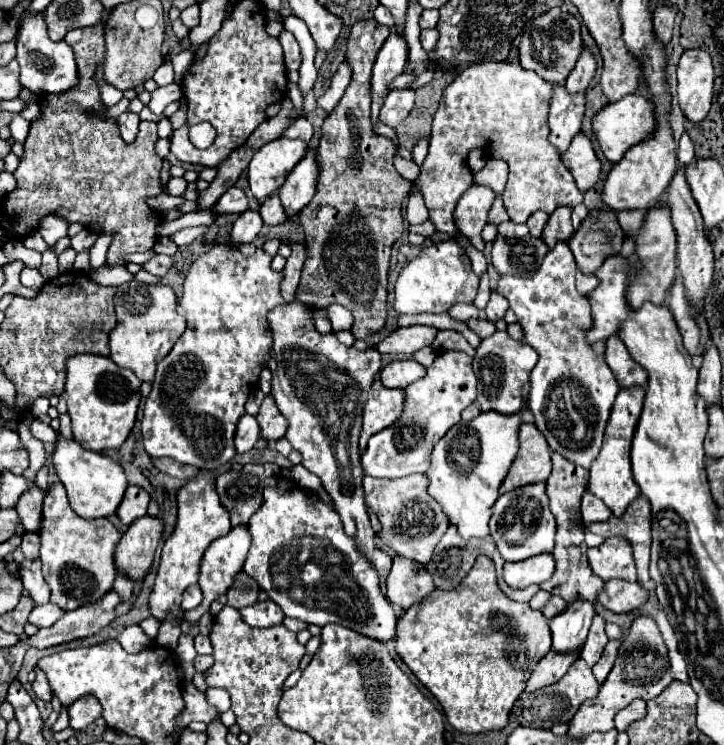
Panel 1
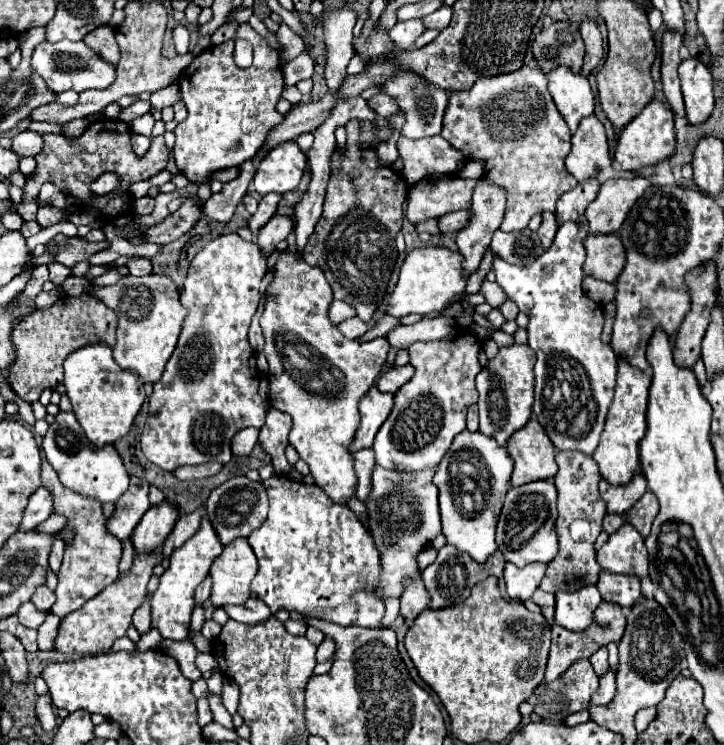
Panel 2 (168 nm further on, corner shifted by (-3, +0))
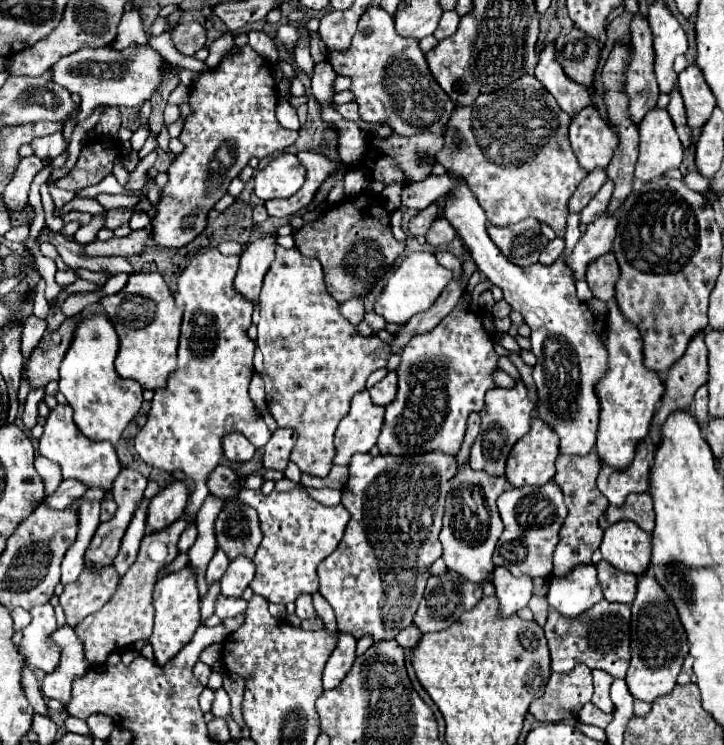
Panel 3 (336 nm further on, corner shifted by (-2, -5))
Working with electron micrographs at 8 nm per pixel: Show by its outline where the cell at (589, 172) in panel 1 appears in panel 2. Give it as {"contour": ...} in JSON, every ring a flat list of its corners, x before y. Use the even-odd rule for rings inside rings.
{"contour":[[596,116,584,118,580,122,576,134,572,136,572,150,566,156,566,170,578,180,598,180,600,184,610,178,633,178,633,172,616,174,612,168,612,160,608,154,608,142,604,134,604,126]]}

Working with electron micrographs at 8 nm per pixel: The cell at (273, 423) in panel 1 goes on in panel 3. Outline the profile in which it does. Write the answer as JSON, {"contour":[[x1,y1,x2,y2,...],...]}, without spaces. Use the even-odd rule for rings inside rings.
{"contour":[[277,429,269,443,265,445,265,455,263,455,263,467,265,469,275,469,275,471,285,471,289,463,291,449,295,445,295,431,291,429]]}

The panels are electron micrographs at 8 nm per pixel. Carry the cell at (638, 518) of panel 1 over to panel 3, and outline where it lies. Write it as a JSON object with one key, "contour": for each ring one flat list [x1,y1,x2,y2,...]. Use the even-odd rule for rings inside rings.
{"contour":[[631,493,621,507,609,505,603,515,599,517,601,529,607,529,615,521,629,519,637,523,643,531,653,531,655,527,655,511,653,511,653,499,649,493]]}

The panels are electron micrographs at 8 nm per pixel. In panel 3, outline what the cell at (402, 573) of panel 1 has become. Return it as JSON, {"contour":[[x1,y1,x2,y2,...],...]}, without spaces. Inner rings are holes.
{"contour":[[409,625,407,629,403,629,399,635,397,635,397,643,403,647,403,649,413,649,421,639,421,631,415,627,415,625]]}

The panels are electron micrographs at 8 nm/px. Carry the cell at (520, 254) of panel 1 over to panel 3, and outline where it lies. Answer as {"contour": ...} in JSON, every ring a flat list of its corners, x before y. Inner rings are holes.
{"contour":[[523,219,507,227,487,225,487,233,501,253,515,265,527,267,539,261,541,251,547,247,547,237,541,233,537,219]]}

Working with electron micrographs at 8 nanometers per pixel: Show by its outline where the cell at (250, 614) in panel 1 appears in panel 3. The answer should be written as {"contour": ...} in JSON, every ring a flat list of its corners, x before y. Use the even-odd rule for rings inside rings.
{"contour":[[219,595,217,601,215,601,215,615,221,617,221,619,243,615,245,611,247,611,247,601,243,601,243,599]]}

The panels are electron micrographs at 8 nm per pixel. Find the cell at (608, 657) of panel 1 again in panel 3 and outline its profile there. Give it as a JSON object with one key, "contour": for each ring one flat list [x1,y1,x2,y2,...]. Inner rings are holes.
{"contour":[[587,703,587,705,579,711,579,715,577,715,577,721,579,721,579,723,595,725,595,727,601,727,601,729,605,729,605,727,611,723,611,719,613,719,613,713,603,713,603,711,599,711,593,703]]}

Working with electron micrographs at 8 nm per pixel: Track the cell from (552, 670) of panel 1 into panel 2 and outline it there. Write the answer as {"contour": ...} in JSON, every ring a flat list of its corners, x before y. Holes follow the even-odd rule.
{"contour":[[602,602,596,608,592,626,588,626,588,630,584,630,580,634,572,634,570,630,560,630,558,626,552,626,552,648,550,648,550,656,548,656,544,680,552,682,552,680,560,678,576,660,590,658,596,652,596,648,606,646,608,642,620,642,620,638,624,634,624,628,626,628,626,616,624,616,622,608,620,606,612,606,608,602]]}

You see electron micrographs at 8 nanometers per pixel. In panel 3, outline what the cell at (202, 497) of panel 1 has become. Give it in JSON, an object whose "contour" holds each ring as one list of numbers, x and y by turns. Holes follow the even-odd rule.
{"contour":[[187,565,185,569,169,573,163,579,159,579,153,591,153,603,155,603,155,627,151,635,151,645,155,651,157,665,165,667,193,639,197,627,201,625,201,615,199,615,201,597,197,591,193,569]]}

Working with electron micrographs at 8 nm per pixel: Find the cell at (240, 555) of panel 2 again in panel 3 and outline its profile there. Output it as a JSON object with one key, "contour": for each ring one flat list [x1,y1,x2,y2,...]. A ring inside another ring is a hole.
{"contour":[[239,557,229,563,225,575,221,577,221,595,227,597,241,597,241,593,249,587,255,575,255,565,247,557]]}

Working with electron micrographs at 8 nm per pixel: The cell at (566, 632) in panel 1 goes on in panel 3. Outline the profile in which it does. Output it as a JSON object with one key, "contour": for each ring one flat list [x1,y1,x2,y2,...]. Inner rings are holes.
{"contour":[[575,565,565,577,551,579,547,601,567,617,581,615,603,599,595,565]]}

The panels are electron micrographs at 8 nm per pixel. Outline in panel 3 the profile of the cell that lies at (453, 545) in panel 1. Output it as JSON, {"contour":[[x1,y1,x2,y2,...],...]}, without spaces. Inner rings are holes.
{"contour":[[447,571,439,577,429,577,427,587,425,587,425,597,419,603,419,609,413,617,413,623,419,627,421,633,431,633,431,631,443,631,451,623,455,623,465,611,473,609,483,597,483,585,473,585,473,583,463,583,459,575,453,575,453,571]]}

